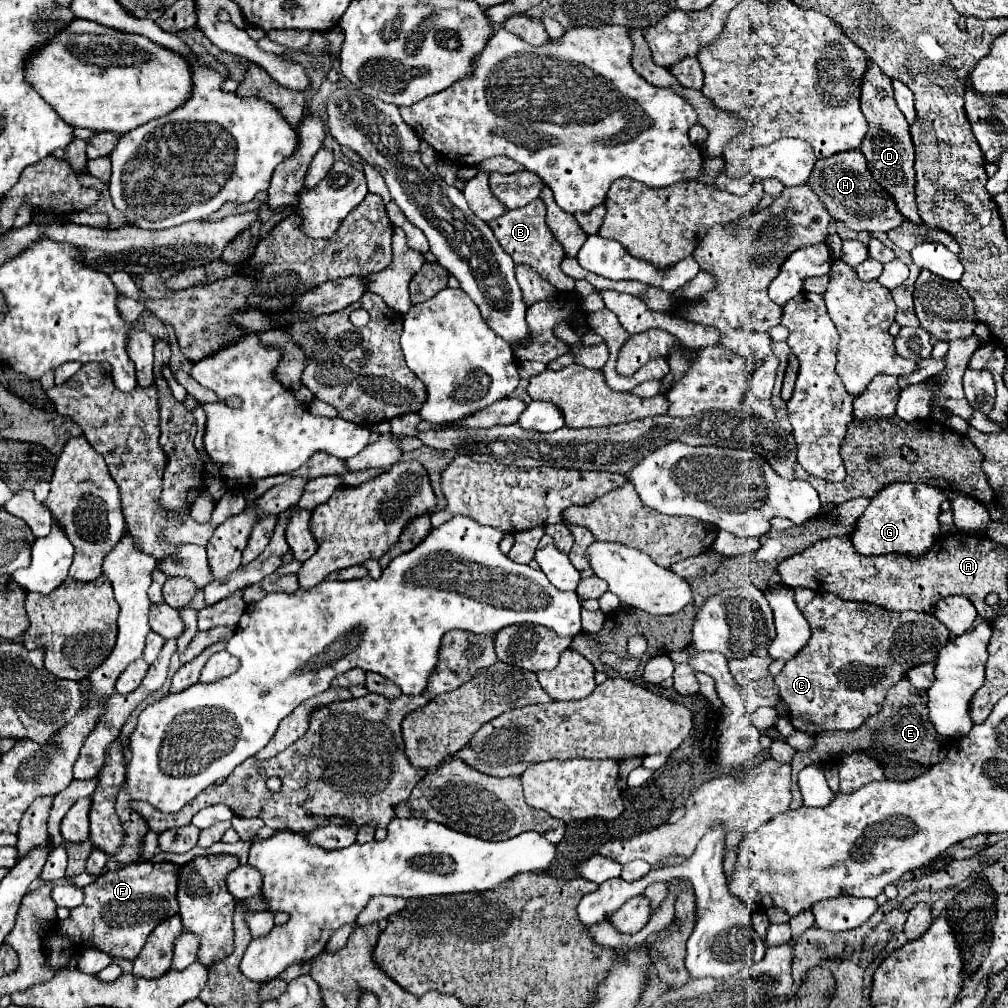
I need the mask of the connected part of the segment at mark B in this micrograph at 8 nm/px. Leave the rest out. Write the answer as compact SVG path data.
M541 198L529 202L523 208L509 210L501 218L491 220L489 226L495 232L495 238L501 244L501 248L513 258L515 264L531 266L541 278L549 280L551 286L555 286L559 292L567 292L567 290L575 288L575 280L569 278L569 276L565 276L561 272L561 268L559 268L565 252L563 252L563 246L559 244L559 240L551 234L549 226L545 224L545 202Z

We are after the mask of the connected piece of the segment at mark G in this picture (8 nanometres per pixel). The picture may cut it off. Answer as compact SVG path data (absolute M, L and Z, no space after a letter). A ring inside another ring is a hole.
M889 484L877 496L871 498L871 504L865 508L863 516L857 518L855 530L849 536L853 548L861 556L883 556L883 554L899 554L911 560L927 556L939 538L939 514L941 502L947 494L939 488L927 484Z

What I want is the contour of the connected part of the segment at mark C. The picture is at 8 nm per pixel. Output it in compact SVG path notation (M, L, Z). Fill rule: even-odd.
M817 594L803 616L811 626L811 638L807 646L775 676L781 700L791 710L791 724L807 734L819 734L825 730L855 730L869 716L881 710L887 690L907 676L907 670L935 662L939 648L947 644L951 632L927 612L891 612L867 602L847 602L835 594Z

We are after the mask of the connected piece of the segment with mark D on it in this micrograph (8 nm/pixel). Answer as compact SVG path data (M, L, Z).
M869 62L867 72L861 80L861 112L869 122L869 130L863 138L861 152L867 158L867 164L875 176L875 180L895 198L899 212L911 222L921 222L915 202L915 170L913 170L913 142L909 134L909 124L905 116L899 112L893 98L891 78L885 76L877 64Z

